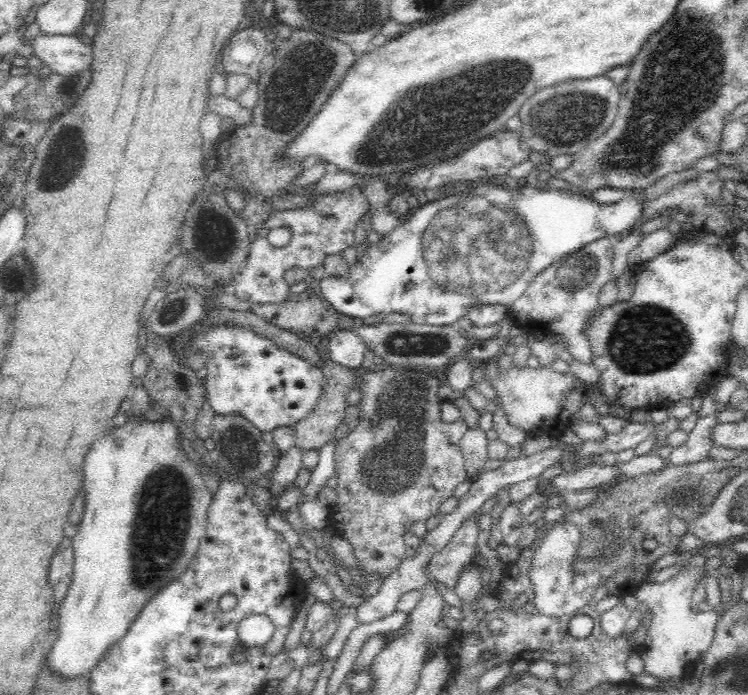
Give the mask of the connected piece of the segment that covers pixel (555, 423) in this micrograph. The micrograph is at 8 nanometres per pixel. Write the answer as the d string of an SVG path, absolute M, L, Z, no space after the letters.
M494 360L486 362L484 379L490 381L504 405L506 417L514 428L524 429L529 436L548 435L559 440L564 429L568 429L584 401L592 403L593 390L572 373L562 373L552 368L516 367L510 372L497 372Z

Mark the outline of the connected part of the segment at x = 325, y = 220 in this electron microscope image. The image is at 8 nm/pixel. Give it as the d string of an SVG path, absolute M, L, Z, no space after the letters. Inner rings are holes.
M360 183L350 185L346 190L340 192L321 192L317 190L318 185L312 184L304 186L301 190L308 199L308 204L302 208L288 208L288 210L273 211L270 216L256 223L252 231L252 242L250 256L248 256L247 265L243 268L243 272L238 276L238 281L233 287L233 292L243 301L249 303L276 304L284 302L288 296L292 294L291 284L284 280L284 272L292 270L292 268L318 268L324 264L324 260L332 254L342 254L346 248L354 247L354 227L358 226L358 222L368 214L370 204L361 192ZM286 227L291 232L291 240L285 246L272 246L268 242L268 232L274 228Z

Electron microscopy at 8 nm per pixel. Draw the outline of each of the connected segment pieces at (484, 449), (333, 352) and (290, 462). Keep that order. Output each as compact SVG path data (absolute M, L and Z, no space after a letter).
M479 426L464 432L459 447L463 452L463 465L468 480L474 480L485 471L484 464L488 460L489 441L486 431Z
M340 330L330 336L327 353L329 360L350 369L361 369L367 345L353 330Z
M294 446L285 450L282 457L277 460L277 464L266 482L267 489L273 496L276 497L278 494L284 494L284 492L296 488L294 482L303 467L302 454L303 450Z

